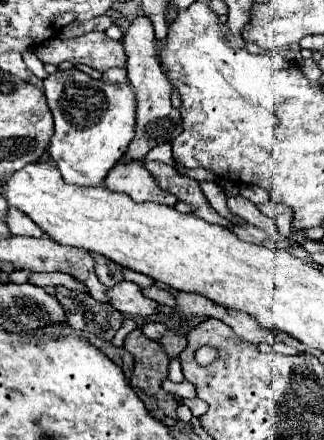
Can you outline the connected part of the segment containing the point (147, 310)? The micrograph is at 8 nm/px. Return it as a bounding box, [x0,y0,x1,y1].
[108,282,160,316]

